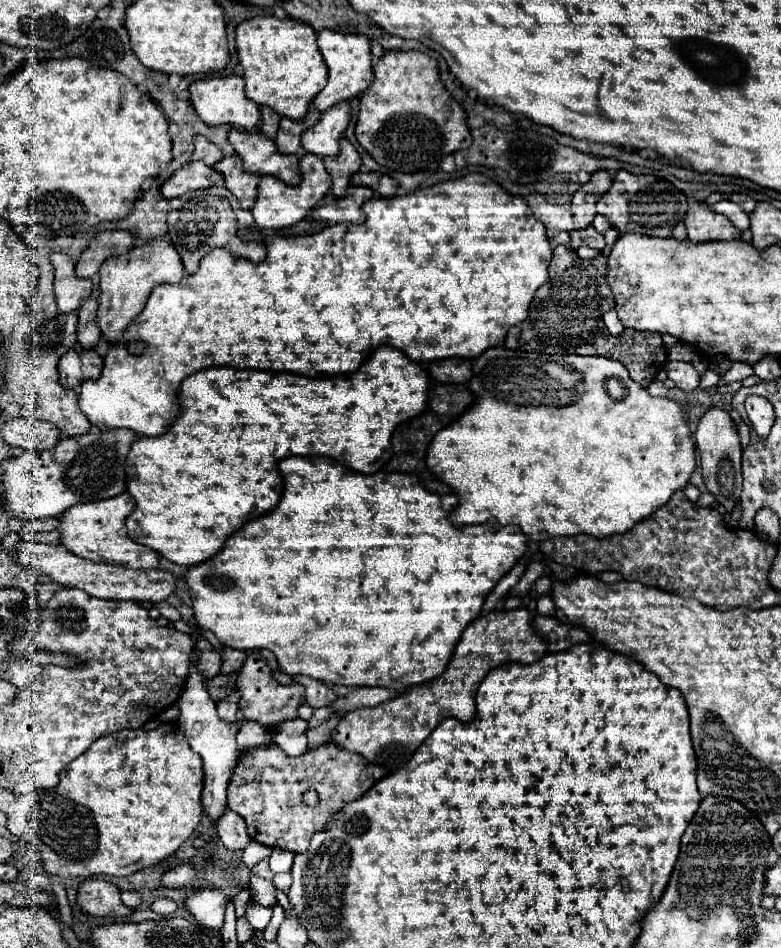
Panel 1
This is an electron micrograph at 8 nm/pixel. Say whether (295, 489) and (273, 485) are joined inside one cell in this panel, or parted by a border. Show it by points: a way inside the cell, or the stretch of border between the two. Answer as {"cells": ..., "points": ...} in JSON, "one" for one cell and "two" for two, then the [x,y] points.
{"cells":"two","points":[[268,512],[271,512],[278,506],[284,493],[285,482],[279,469],[279,463],[284,459]]}

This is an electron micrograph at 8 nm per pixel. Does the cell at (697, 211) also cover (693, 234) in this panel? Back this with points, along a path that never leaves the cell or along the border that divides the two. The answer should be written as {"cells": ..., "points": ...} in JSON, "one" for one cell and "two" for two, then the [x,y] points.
{"cells":"one","points":[[702,231]]}

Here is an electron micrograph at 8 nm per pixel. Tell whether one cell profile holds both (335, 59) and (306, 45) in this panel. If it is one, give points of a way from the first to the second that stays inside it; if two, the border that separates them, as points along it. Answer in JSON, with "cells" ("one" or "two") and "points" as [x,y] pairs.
{"cells":"two","points":[[313,103],[314,98],[324,89],[328,81],[328,69],[326,61],[318,48],[317,33]]}

